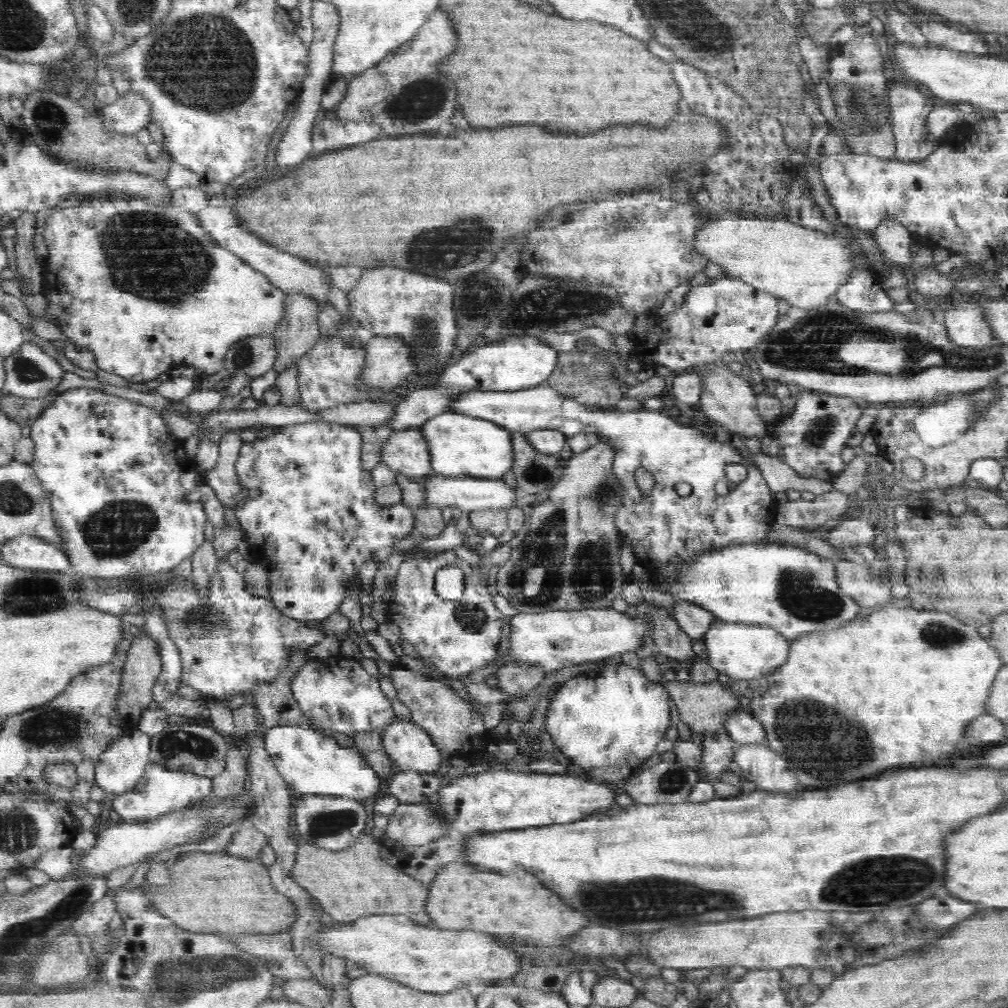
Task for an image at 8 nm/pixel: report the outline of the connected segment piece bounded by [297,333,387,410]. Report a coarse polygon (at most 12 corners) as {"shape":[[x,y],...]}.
{"shape":[[319,333],[297,362],[301,404],[320,410],[384,393],[354,391],[364,350]]}

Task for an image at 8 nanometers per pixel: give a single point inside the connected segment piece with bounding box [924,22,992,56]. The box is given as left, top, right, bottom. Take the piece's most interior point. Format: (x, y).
(941, 36)

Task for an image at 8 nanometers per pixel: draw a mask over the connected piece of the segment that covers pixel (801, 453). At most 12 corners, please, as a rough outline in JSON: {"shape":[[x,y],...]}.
{"shape":[[801,388],[771,434],[801,477],[831,481],[864,416],[850,396]]}

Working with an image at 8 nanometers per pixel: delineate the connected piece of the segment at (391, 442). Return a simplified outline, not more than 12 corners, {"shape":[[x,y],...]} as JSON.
{"shape":[[422,424],[394,431],[382,460],[395,474],[422,477],[433,470]]}

